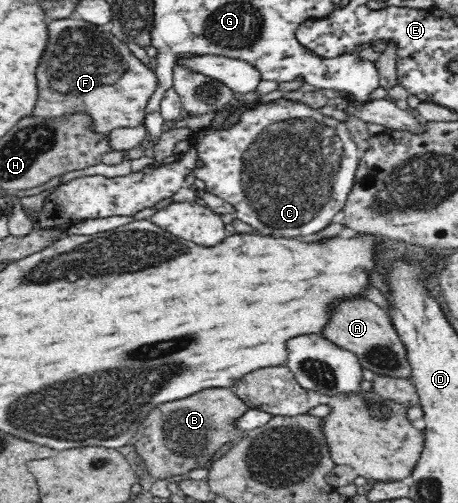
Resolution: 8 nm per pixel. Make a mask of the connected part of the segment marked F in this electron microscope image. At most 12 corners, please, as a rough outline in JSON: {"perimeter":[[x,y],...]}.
{"perimeter":[[76,16],[47,23],[31,117],[143,124],[158,86],[127,44]]}

